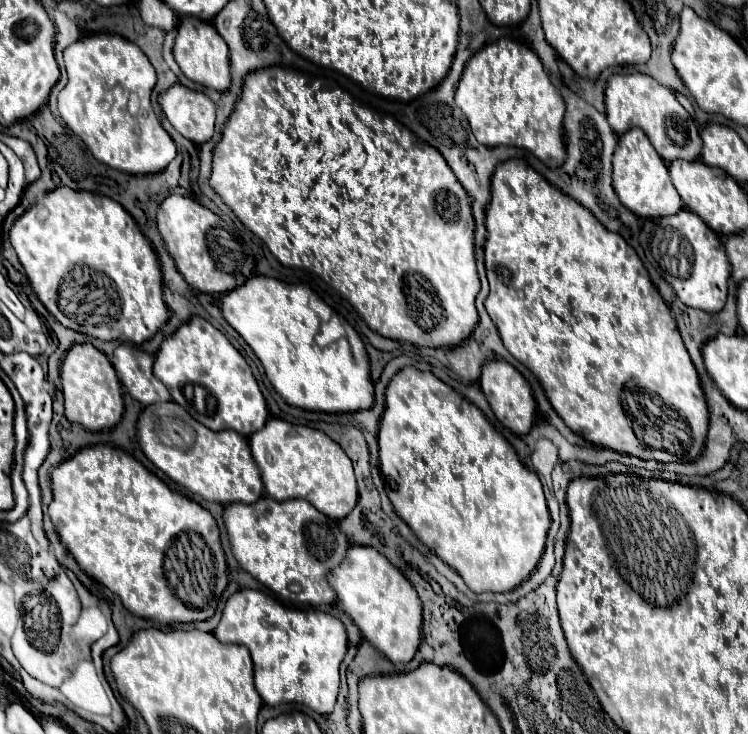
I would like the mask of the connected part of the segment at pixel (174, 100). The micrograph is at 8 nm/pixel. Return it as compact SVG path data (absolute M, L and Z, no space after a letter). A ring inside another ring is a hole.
M177 83L159 97L159 103L169 123L183 137L197 145L203 145L213 137L215 105L207 95Z

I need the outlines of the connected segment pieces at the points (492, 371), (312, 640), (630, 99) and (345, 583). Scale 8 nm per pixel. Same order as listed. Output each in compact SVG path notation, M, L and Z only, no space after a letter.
M493 359L491 363L487 363L487 367L483 367L481 373L481 389L495 413L495 417L513 433L517 435L527 435L531 431L533 425L533 417L535 417L535 399L533 399L533 391L529 381L507 361L497 361Z
M239 589L229 597L215 637L249 649L255 665L255 689L265 705L303 703L321 715L333 711L339 693L339 665L347 653L347 631L337 617L313 609L285 609L261 591Z
M643 73L611 75L607 81L607 89L605 89L605 105L607 105L607 113L605 113L607 121L617 135L629 131L635 125L645 131L655 151L667 163L675 159L685 159L685 161L699 159L701 137L699 137L699 129L695 121L677 101L673 91L663 87L649 75L643 75Z
M351 545L343 563L327 575L343 611L361 629L363 637L389 661L407 663L421 645L421 601L407 577L375 547Z

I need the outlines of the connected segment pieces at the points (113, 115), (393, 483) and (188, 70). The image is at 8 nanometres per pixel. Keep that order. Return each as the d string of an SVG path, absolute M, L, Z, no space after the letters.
M97 33L79 39L73 45L69 45L63 55L65 55L65 69L69 81L57 97L57 105L65 125L75 135L79 135L83 143L87 143L95 159L99 159L101 163L107 163L131 175L163 171L175 159L177 147L171 135L161 127L151 107L151 91L155 87L157 77L147 55L135 43L123 39L121 35L109 35L109 33Z
M403 367L399 373L393 375L393 379L387 387L385 401L387 401L387 407L381 417L381 427L379 427L379 459L381 459L381 473L385 479L387 495L393 503L397 515L411 527L411 531L417 535L417 539L421 543L425 543L439 559L443 559L449 567L453 567L461 575L461 579L467 583L467 587L471 591L475 591L475 593L513 591L519 583L529 579L529 575L533 573L533 569L537 567L537 563L545 551L545 539L547 539L551 519L549 519L549 509L545 503L543 485L541 485L539 477L519 461L515 449L503 439L503 435L499 435L499 431L485 419L485 415L473 403L463 399L457 391L453 391L449 385L439 381L429 371L423 373L423 371L417 371L415 367Z
M183 17L177 29L175 45L173 45L175 61L179 63L183 75L195 83L201 83L215 91L227 91L231 85L231 73L229 73L229 55L227 55L227 43L219 39L215 27L211 23L203 23L195 17Z

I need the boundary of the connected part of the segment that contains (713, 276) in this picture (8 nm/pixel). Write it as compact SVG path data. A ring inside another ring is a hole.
M681 209L677 215L671 215L671 217L661 217L661 219L655 219L661 227L673 227L677 229L681 235L685 233L687 241L691 243L693 247L693 255L695 255L695 261L693 261L693 271L691 271L691 277L689 279L671 279L671 285L677 293L677 297L687 305L687 307L693 307L693 309L701 309L701 311L709 311L709 313L717 313L723 309L725 305L725 299L727 299L727 281L729 281L729 273L731 273L731 265L729 265L729 259L723 251L723 245L719 241L719 237L699 219L699 215L695 215L693 211L687 211L687 209Z

